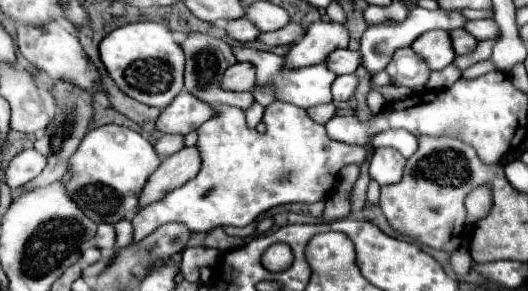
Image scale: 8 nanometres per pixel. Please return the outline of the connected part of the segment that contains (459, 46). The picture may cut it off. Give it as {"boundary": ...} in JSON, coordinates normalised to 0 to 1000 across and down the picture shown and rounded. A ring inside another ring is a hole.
{"boundary":[[[858,100],[850,107],[850,127],[854,127],[854,148],[858,148],[858,168],[862,168],[862,189],[881,189],[888,175],[896,175],[903,134],[892,127],[881,100]]]}

